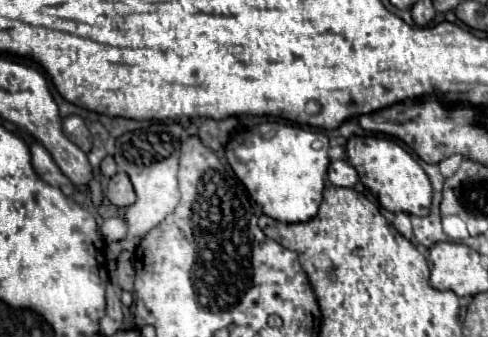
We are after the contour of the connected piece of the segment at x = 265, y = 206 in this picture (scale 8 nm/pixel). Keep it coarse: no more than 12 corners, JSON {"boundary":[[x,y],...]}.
{"boundary":[[296,125],[240,129],[226,159],[282,223],[318,213],[328,137]]}

